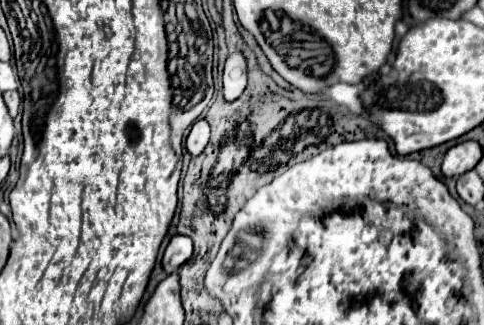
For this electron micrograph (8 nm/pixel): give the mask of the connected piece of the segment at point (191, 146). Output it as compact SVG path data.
M199 119L199 121L193 125L193 129L189 131L187 139L185 139L185 149L187 149L193 157L197 157L197 155L203 153L207 141L209 141L209 125L207 125L205 119Z

